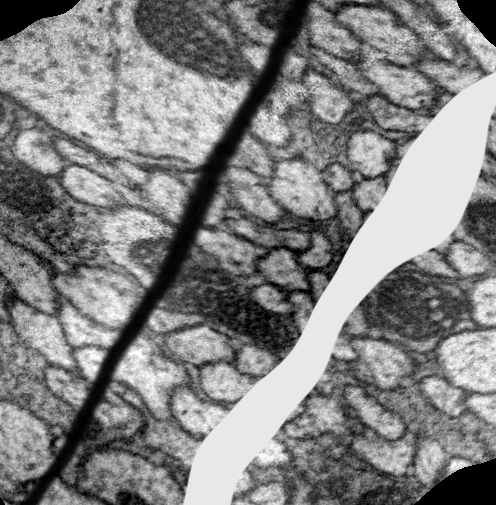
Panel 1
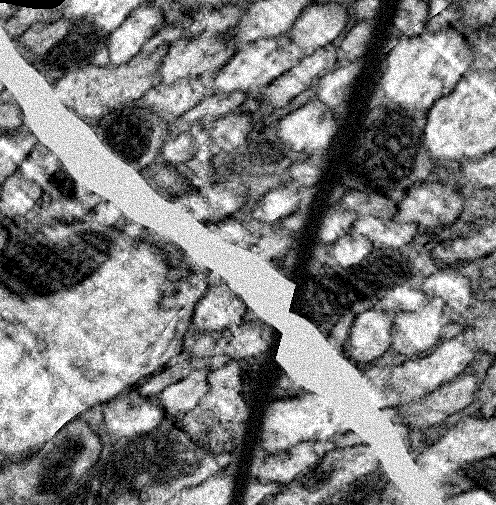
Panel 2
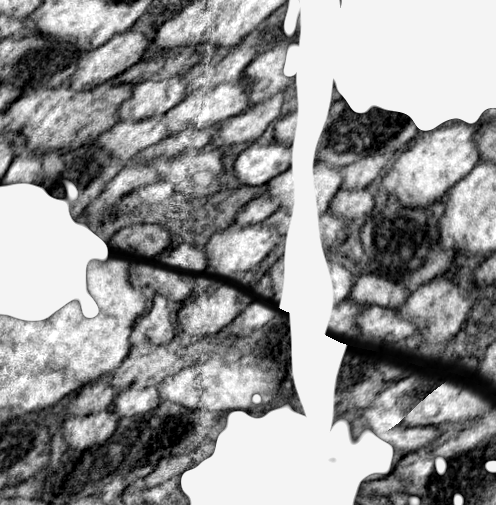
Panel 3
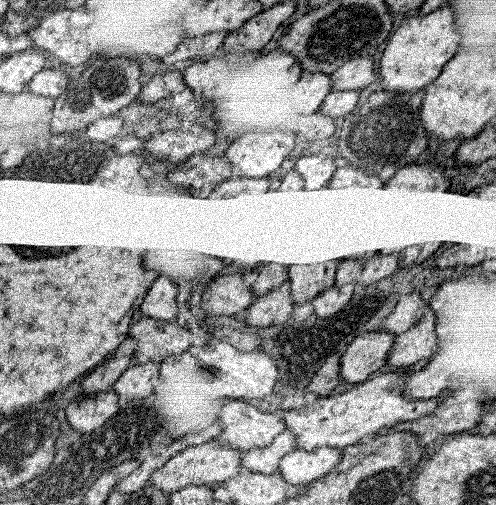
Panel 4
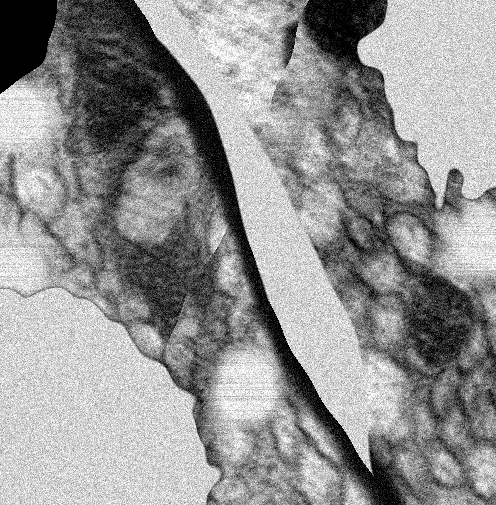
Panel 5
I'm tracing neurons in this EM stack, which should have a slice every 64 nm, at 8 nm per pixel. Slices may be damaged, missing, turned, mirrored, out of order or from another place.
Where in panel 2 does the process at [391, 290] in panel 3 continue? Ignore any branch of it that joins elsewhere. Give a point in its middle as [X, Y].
[380, 206]

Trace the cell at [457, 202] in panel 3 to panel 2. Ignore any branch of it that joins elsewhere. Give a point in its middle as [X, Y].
[472, 122]

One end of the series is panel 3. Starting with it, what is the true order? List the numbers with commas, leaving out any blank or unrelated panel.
3, 5, 4, 1, 2

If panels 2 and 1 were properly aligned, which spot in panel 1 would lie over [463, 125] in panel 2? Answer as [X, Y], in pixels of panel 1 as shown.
[483, 358]

